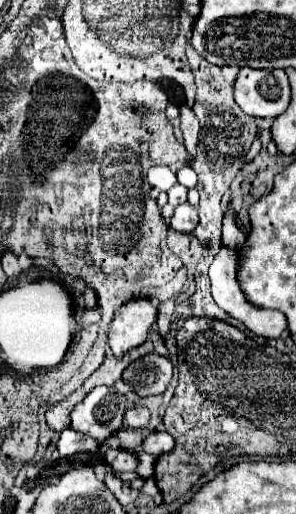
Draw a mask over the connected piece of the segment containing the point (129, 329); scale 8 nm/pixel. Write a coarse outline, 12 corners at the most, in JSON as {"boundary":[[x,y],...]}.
{"boundary":[[142,297],[112,319],[108,345],[124,357],[142,345],[156,321],[156,307]]}

